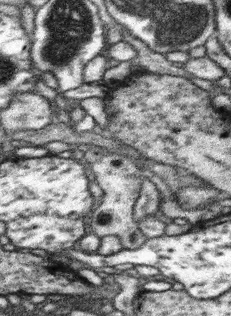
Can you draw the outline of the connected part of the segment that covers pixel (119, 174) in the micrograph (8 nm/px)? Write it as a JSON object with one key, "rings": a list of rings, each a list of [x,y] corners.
{"rings":[[[88,146],[84,161],[90,166],[92,177],[103,191],[102,203],[91,216],[91,232],[98,236],[120,235],[125,249],[136,250],[149,238],[142,232],[139,223],[134,220],[134,204],[140,198],[142,190],[142,169],[136,166],[132,157],[122,153],[113,153],[101,146]]]}

